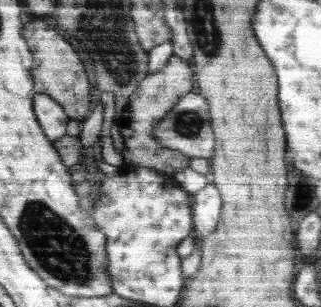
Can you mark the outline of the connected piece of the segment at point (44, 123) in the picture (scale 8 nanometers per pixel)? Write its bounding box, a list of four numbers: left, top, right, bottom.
[33,93,69,141]

